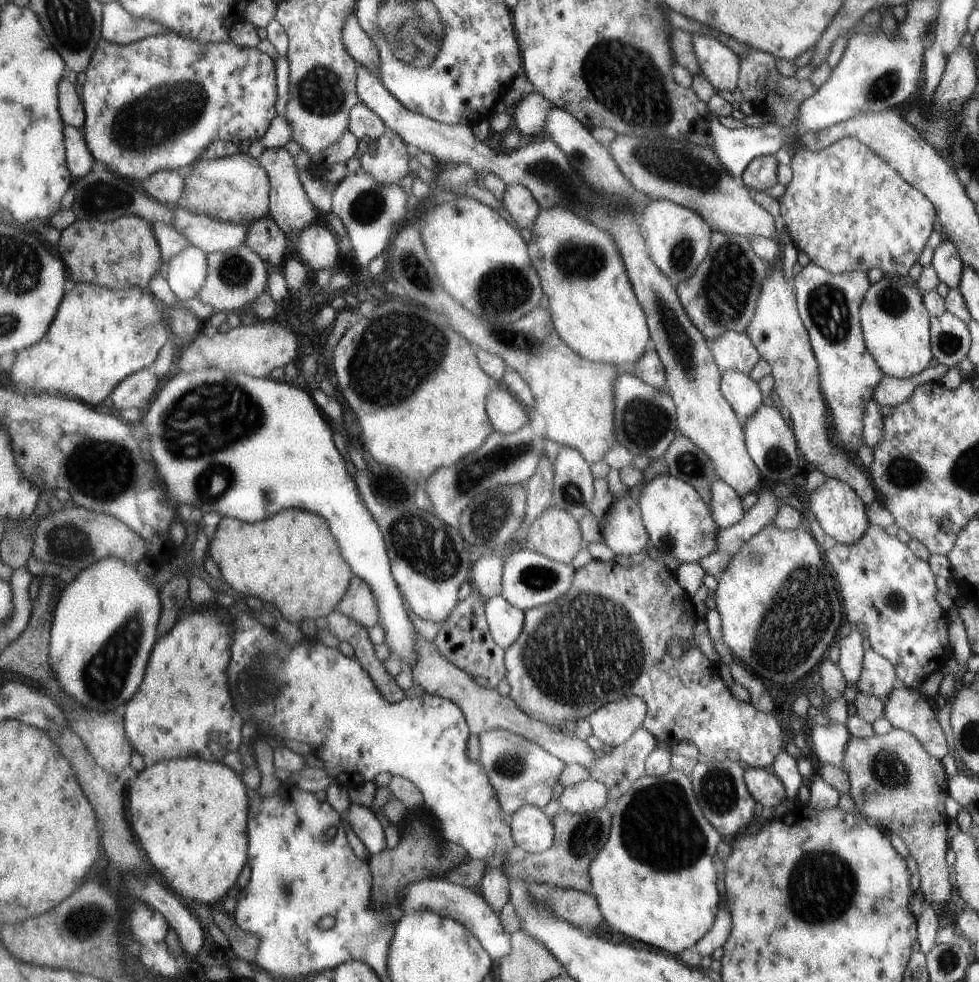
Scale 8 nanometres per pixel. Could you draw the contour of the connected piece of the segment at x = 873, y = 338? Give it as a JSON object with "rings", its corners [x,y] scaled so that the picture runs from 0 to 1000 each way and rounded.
{"rings":[[[904,281],[890,289],[877,314],[877,327],[885,354],[904,382],[925,386],[950,373],[950,367],[953,365],[950,322],[943,311],[941,297],[928,284]]]}

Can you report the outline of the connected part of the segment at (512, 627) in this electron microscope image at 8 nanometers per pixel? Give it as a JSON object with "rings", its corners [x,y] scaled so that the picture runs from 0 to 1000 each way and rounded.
{"rings":[[[514,605],[497,611],[497,626],[506,651],[513,660],[525,658],[538,634],[538,623],[525,617]]]}

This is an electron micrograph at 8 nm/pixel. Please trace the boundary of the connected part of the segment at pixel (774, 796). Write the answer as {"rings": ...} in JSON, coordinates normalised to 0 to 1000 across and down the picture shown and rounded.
{"rings":[[[764,781],[762,793],[768,811],[778,822],[792,822],[802,814],[801,799],[787,783]]]}

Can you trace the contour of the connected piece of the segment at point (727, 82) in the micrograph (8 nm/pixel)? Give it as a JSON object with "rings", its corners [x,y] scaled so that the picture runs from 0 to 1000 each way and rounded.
{"rings":[[[708,36],[709,52],[716,74],[731,93],[750,95],[755,90],[755,57],[737,43],[723,37]]]}

